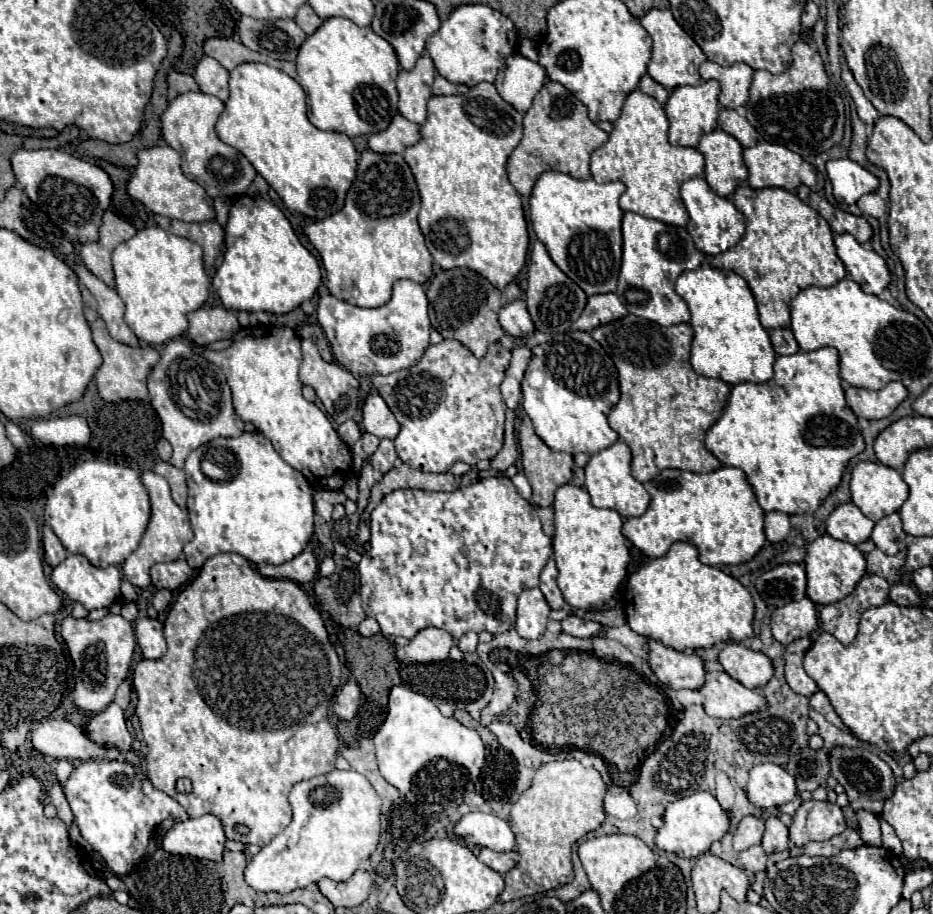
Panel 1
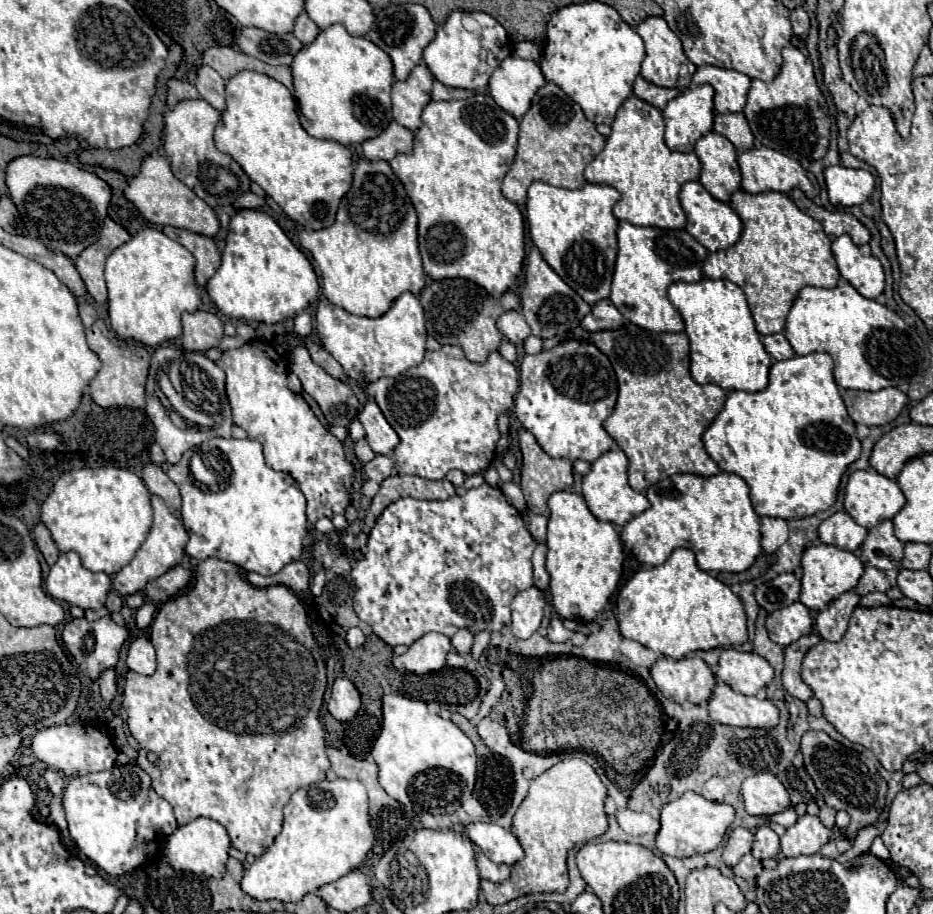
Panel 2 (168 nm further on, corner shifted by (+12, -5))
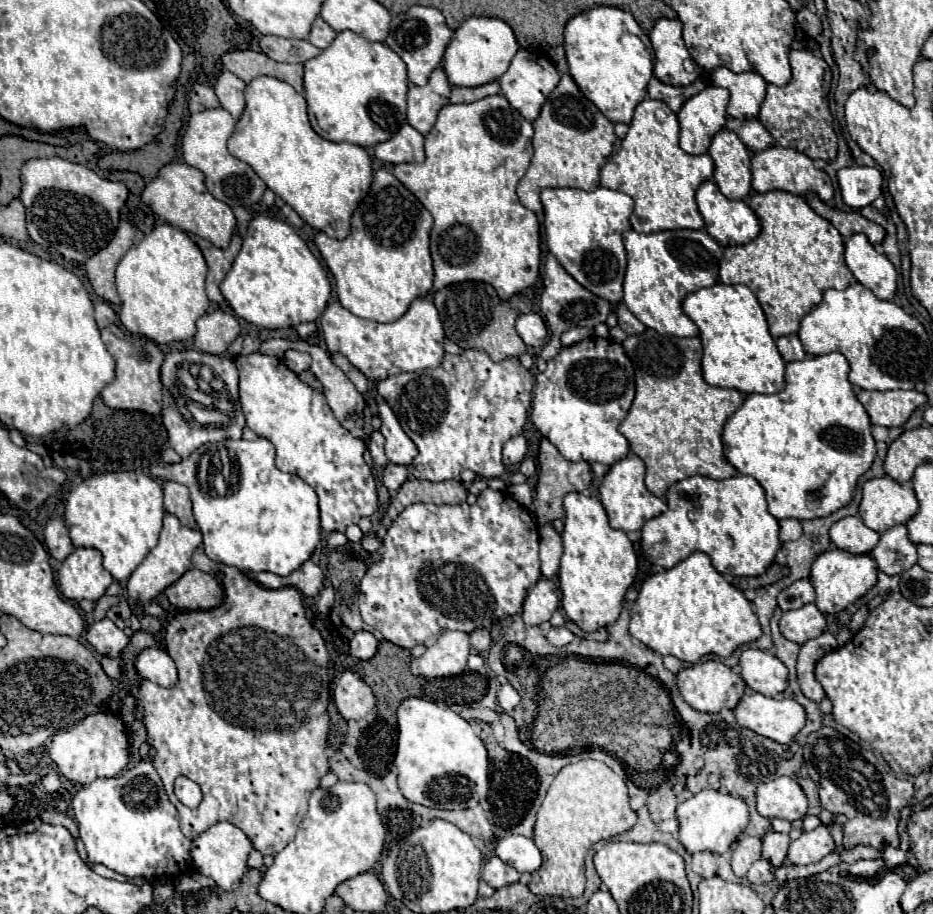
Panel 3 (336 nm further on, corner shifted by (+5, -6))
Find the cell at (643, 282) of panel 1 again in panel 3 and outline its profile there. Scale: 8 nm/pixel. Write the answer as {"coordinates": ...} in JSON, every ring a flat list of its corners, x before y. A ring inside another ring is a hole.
{"coordinates":[[629,230,623,234,623,244,627,250,627,274,623,282,623,302,627,308,647,326,657,330,659,334,671,334,671,336,697,336,699,328,687,318,683,312,683,300,687,294,697,292,701,288,713,286,719,278,719,260,723,258,723,246,719,246,717,240,713,240,705,230,665,230,655,234,639,234,635,230]]}

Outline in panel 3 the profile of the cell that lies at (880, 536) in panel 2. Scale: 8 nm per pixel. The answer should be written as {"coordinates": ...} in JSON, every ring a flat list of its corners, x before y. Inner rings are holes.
{"coordinates":[[897,524,881,534,881,540,873,548,871,556,877,560,879,570,889,576,897,576,917,562,915,544,909,540,903,524]]}

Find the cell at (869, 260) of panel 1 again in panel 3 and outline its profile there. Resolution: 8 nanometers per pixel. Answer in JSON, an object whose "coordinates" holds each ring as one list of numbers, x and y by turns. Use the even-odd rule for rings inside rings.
{"coordinates":[[855,234,845,242,845,262,853,276,881,300,893,300,897,290,895,266,879,254,867,236]]}

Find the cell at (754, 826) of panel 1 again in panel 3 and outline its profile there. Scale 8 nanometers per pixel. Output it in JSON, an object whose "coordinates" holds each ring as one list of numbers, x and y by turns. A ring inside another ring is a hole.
{"coordinates":[[745,836,737,842,735,850,733,850,733,858,731,858,731,866,733,872,739,878,747,876,747,870,751,868,753,862,757,862,761,858,761,840,755,836]]}

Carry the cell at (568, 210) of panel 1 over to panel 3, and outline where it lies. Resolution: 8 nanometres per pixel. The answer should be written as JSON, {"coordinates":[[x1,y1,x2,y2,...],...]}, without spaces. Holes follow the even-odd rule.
{"coordinates":[[603,186,591,192,577,188,545,188,541,190,541,202,545,214,543,226,551,254,589,292,617,304,623,298,623,278,627,268,623,232,631,230,631,196]]}

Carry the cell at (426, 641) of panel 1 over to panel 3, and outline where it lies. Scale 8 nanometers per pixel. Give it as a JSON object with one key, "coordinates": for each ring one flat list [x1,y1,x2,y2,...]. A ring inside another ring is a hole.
{"coordinates":[[443,632,427,652,411,662,411,672,423,678,447,678,467,670,467,656,471,652,469,634]]}

